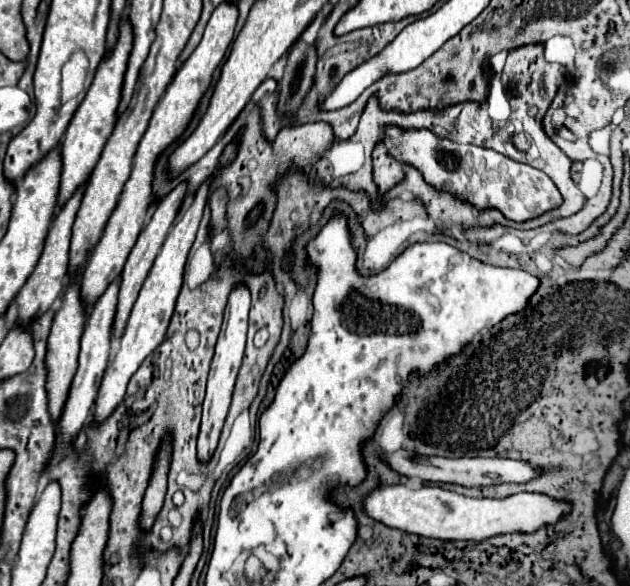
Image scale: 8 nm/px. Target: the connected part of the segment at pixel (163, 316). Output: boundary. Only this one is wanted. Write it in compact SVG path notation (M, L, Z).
M204 183L198 189L198 193L196 193L192 205L188 207L188 211L184 211L184 215L172 225L172 229L170 229L154 265L152 265L152 269L150 269L150 273L148 273L148 277L146 277L146 281L140 289L140 295L134 303L134 309L132 309L128 325L126 325L126 333L120 339L120 349L110 359L110 365L108 365L108 369L104 373L104 379L102 379L102 385L100 385L100 393L98 393L96 407L94 407L94 417L92 417L92 421L96 421L96 423L104 423L116 411L116 407L122 403L122 399L126 395L126 387L128 387L128 381L132 379L132 375L138 371L142 361L164 341L170 317L174 313L174 303L176 303L176 297L178 297L180 287L182 287L184 263L186 263L188 251L190 251L190 247L196 239L196 231L198 231L198 225L200 225L200 219L202 219L202 211L206 207L208 185L210 183Z

